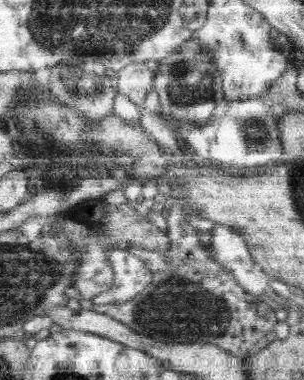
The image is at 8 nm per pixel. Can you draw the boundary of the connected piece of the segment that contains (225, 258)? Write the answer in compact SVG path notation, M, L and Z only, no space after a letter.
M216 224L211 229L209 246L213 247L214 259L233 272L234 279L250 295L260 299L270 289L270 277L251 258L245 240L233 227Z

